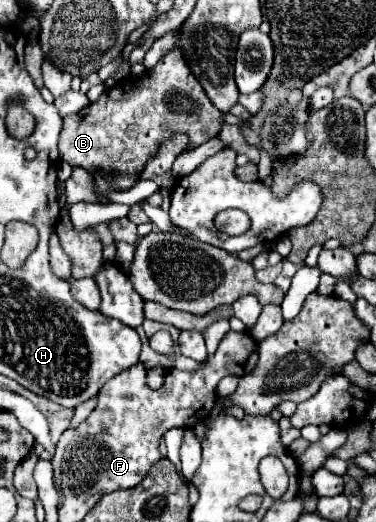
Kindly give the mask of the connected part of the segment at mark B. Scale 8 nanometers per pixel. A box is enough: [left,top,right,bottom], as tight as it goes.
[58,48,224,192]

